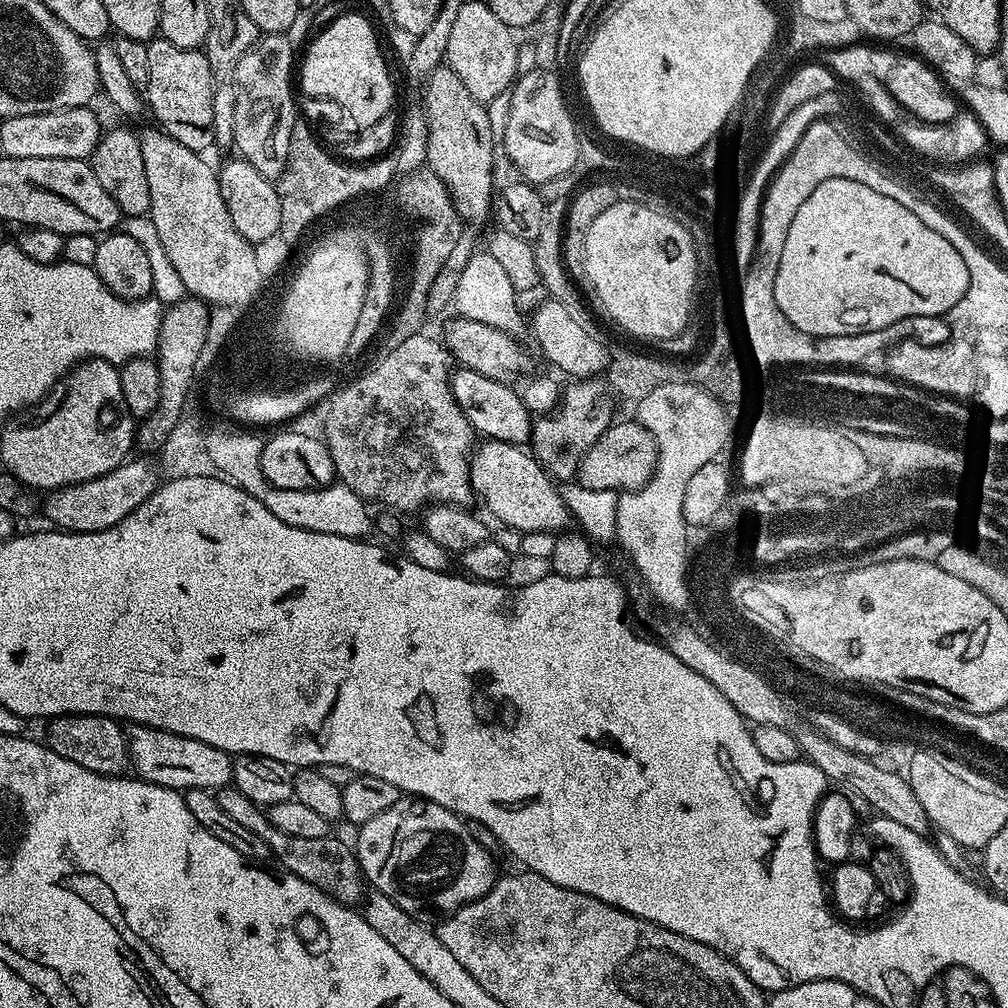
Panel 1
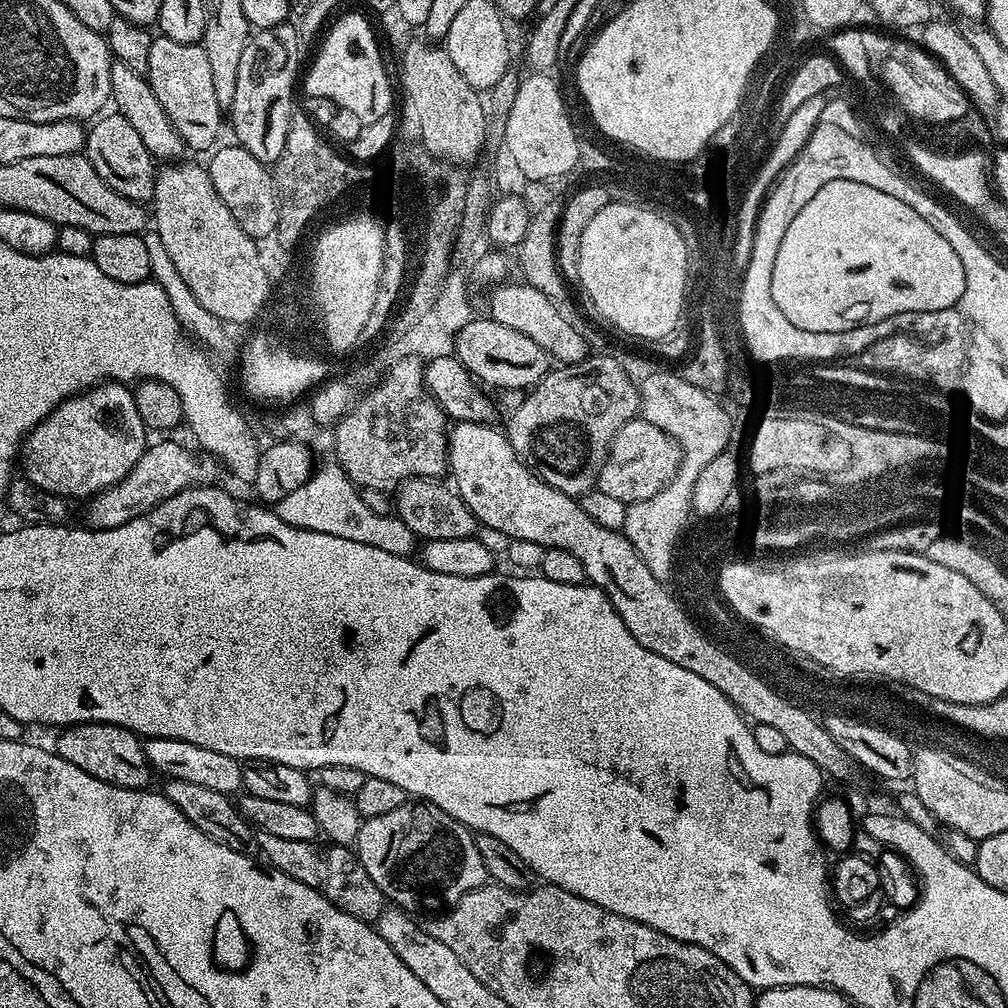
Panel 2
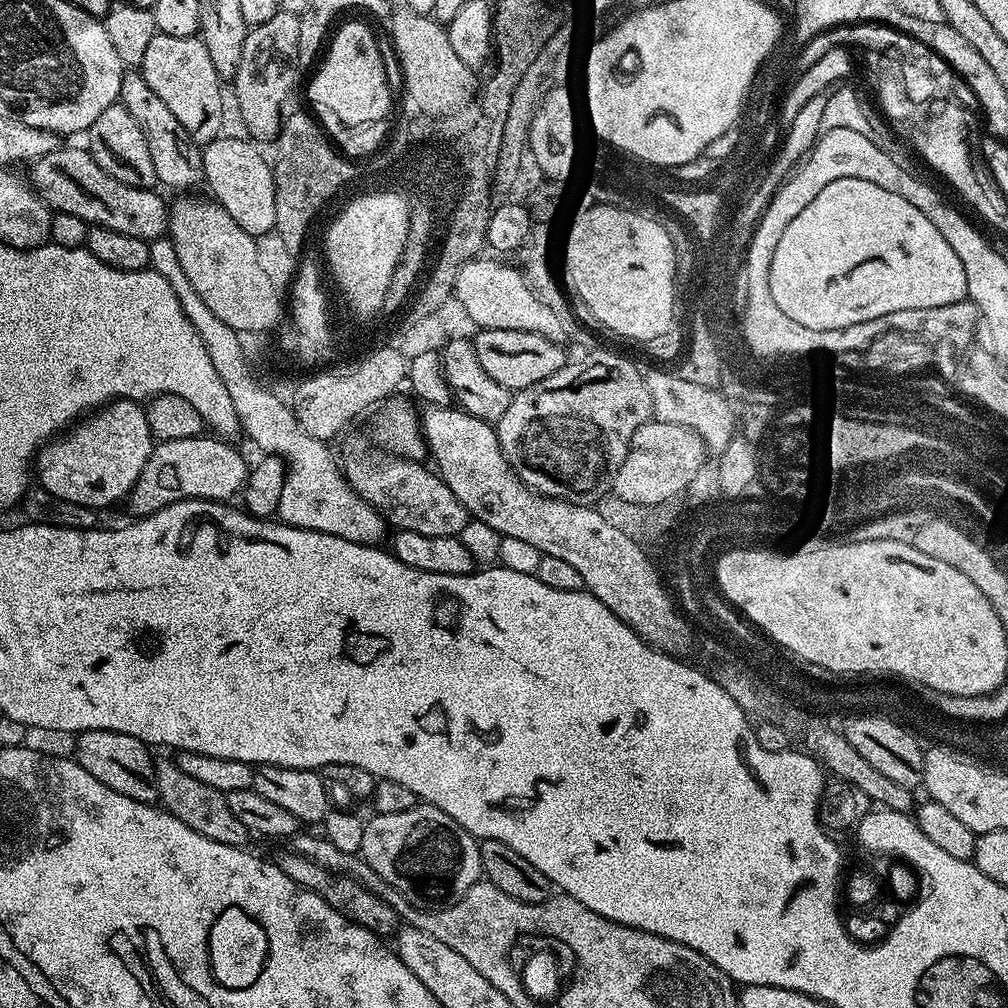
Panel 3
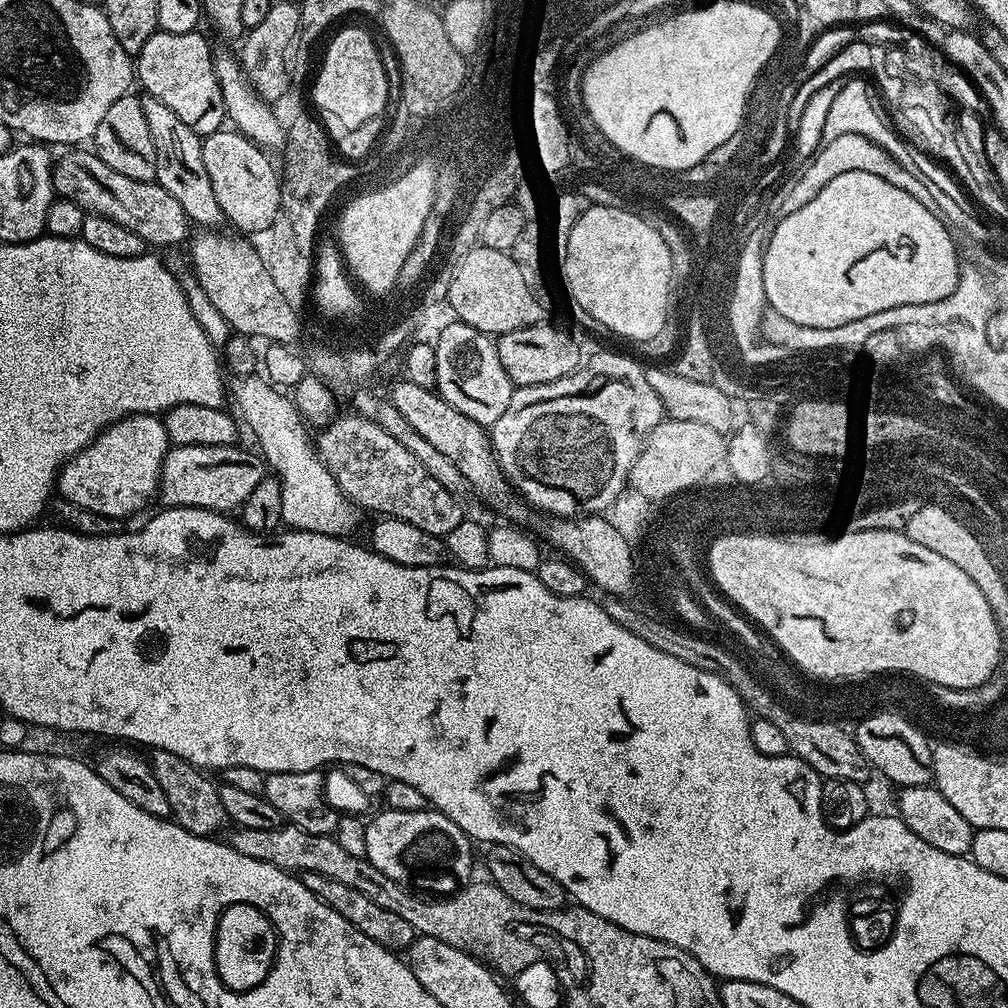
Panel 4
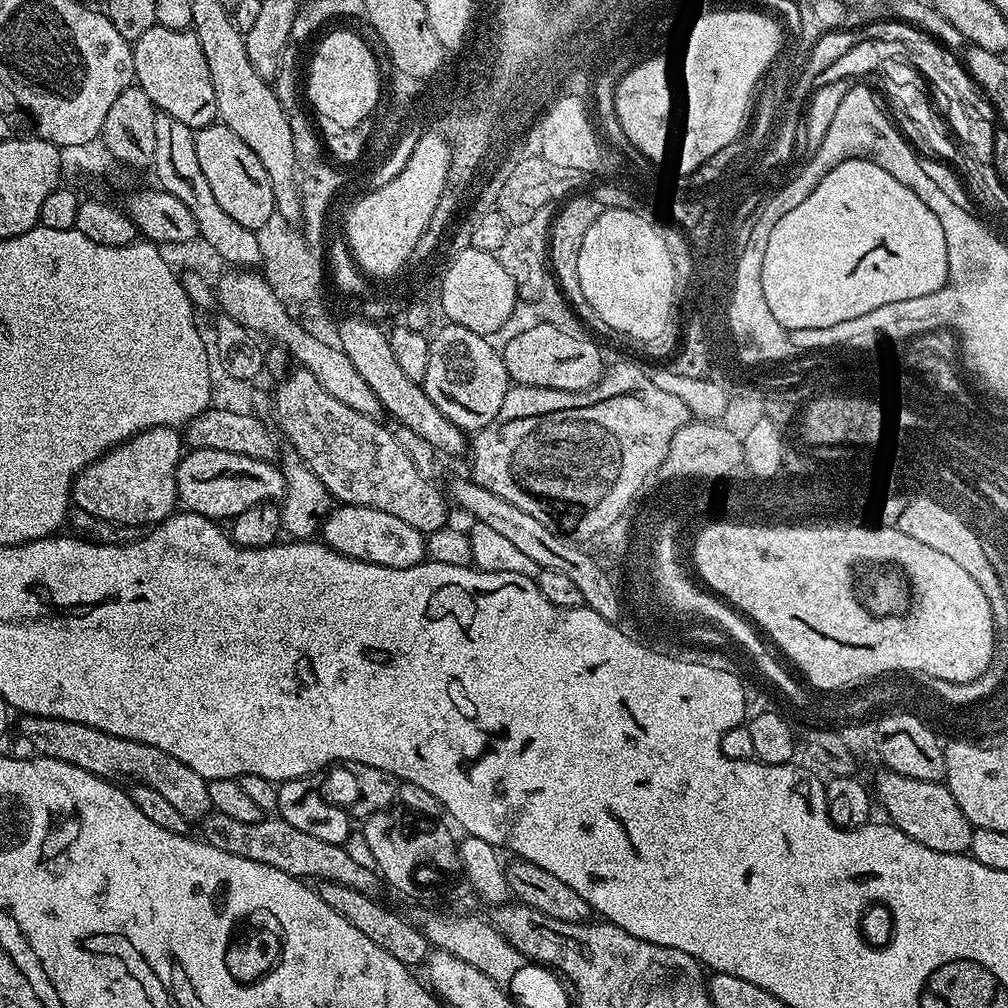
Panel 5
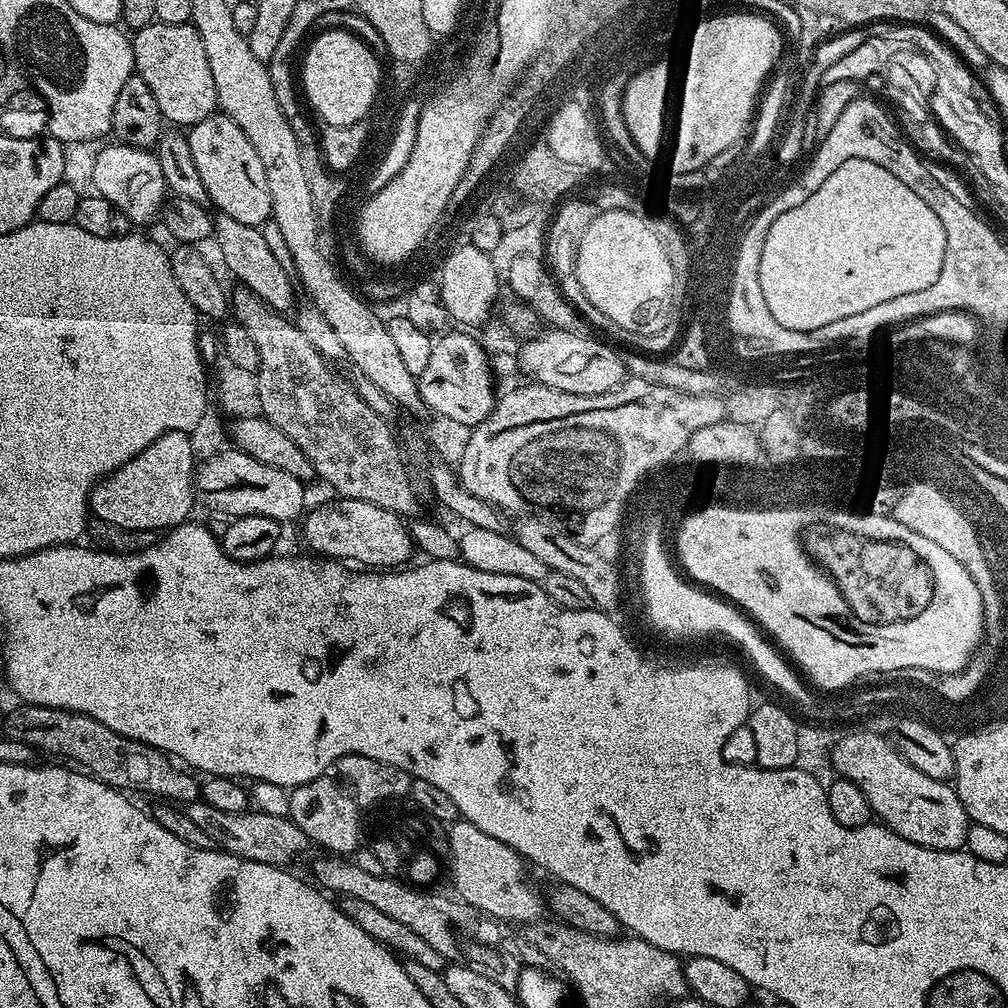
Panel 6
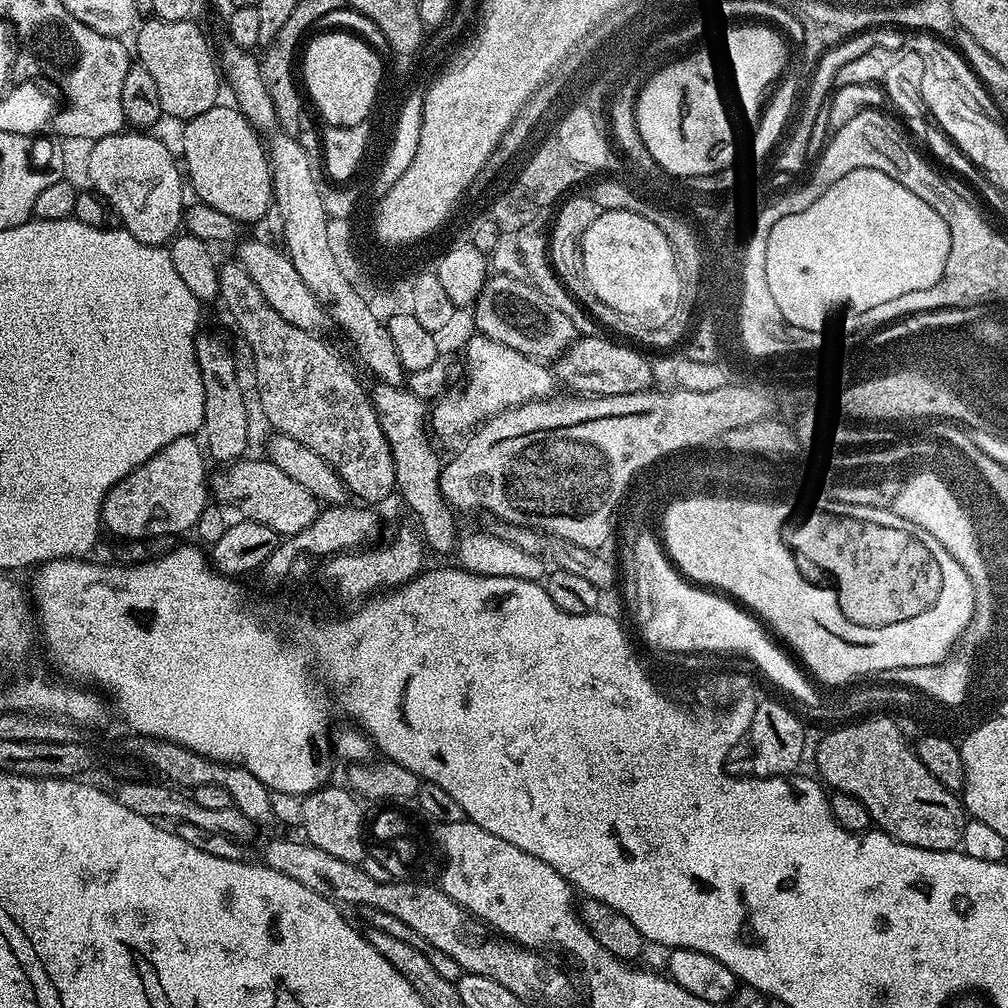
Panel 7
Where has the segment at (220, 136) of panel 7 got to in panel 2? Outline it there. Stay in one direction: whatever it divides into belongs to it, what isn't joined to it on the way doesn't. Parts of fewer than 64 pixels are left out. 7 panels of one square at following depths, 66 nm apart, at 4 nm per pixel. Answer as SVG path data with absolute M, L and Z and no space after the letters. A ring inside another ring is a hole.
M239 146L217 147L211 156L212 161L206 164L209 177L219 198L229 207L242 230L257 242L267 235L274 235L279 222L279 198L269 165L263 164L254 154Z

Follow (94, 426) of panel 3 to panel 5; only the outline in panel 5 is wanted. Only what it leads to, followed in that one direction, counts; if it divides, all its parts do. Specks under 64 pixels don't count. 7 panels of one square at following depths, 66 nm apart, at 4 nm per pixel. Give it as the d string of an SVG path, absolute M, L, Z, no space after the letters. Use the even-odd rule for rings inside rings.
M175 427L148 428L83 468L72 484L72 504L118 524L163 524L178 508L176 468L181 455L182 436Z

